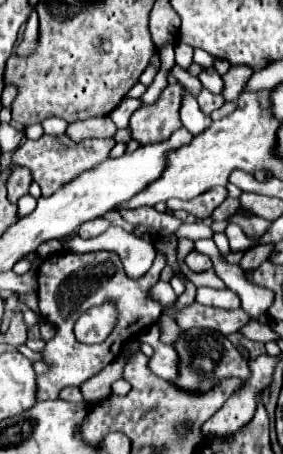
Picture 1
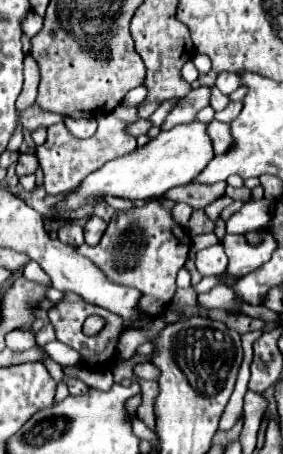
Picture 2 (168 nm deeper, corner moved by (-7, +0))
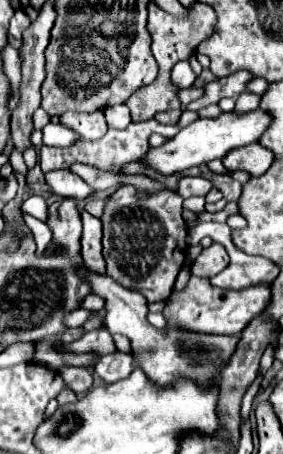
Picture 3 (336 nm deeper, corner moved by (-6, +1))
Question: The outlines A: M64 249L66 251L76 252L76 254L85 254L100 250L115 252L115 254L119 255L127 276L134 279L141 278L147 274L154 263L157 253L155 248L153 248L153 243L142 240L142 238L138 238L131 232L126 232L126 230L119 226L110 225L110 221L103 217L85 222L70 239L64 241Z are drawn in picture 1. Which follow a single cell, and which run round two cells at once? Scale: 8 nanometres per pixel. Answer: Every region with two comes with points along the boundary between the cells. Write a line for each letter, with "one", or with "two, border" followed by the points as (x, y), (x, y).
A: two, border (110, 225), (105, 231), (90, 238), (80, 237), (75, 234)

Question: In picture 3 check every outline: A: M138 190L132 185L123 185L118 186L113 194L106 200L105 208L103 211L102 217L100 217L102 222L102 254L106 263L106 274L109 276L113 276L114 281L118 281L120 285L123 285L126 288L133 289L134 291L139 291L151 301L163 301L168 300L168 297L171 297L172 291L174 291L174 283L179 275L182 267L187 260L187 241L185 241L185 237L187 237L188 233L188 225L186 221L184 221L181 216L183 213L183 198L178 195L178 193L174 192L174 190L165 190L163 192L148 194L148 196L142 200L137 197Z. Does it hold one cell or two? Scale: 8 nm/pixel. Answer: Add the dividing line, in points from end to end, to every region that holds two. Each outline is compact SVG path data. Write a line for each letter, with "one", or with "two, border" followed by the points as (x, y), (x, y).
A: one

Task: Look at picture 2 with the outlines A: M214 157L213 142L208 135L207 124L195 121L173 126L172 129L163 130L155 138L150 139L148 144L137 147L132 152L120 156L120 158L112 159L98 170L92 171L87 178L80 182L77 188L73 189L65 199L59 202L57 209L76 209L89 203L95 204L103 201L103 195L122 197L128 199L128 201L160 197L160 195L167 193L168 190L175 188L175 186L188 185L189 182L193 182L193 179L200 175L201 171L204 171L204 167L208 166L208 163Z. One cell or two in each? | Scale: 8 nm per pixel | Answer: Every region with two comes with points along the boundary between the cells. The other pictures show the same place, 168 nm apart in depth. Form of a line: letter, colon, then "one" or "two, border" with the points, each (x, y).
A: one

